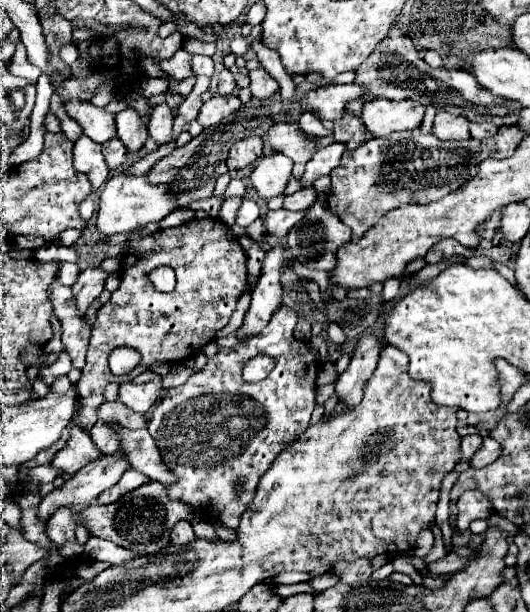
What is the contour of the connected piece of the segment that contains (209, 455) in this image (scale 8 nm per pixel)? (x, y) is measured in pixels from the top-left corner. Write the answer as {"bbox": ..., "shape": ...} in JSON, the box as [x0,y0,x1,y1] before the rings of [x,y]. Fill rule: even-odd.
{"bbox":[149,306,319,530],"shape":[[[281,306],[275,312],[275,318],[267,324],[263,334],[251,338],[251,342],[241,342],[235,348],[219,348],[219,352],[205,364],[203,370],[195,372],[185,384],[171,388],[165,392],[163,400],[157,400],[153,416],[149,420],[149,434],[153,436],[165,466],[177,476],[175,484],[169,484],[167,496],[171,500],[181,500],[193,508],[205,510],[211,522],[223,524],[231,530],[239,528],[239,520],[243,512],[251,506],[259,478],[267,472],[271,462],[291,446],[299,434],[303,434],[309,426],[309,416],[315,408],[315,392],[317,392],[317,372],[319,362],[309,362],[309,354],[313,350],[305,344],[295,340],[293,328],[297,324],[297,314],[289,306]],[[255,352],[263,352],[275,360],[275,368],[269,376],[257,384],[247,384],[241,378],[241,366],[247,362]],[[243,480],[243,492],[237,494],[235,482]]]}

